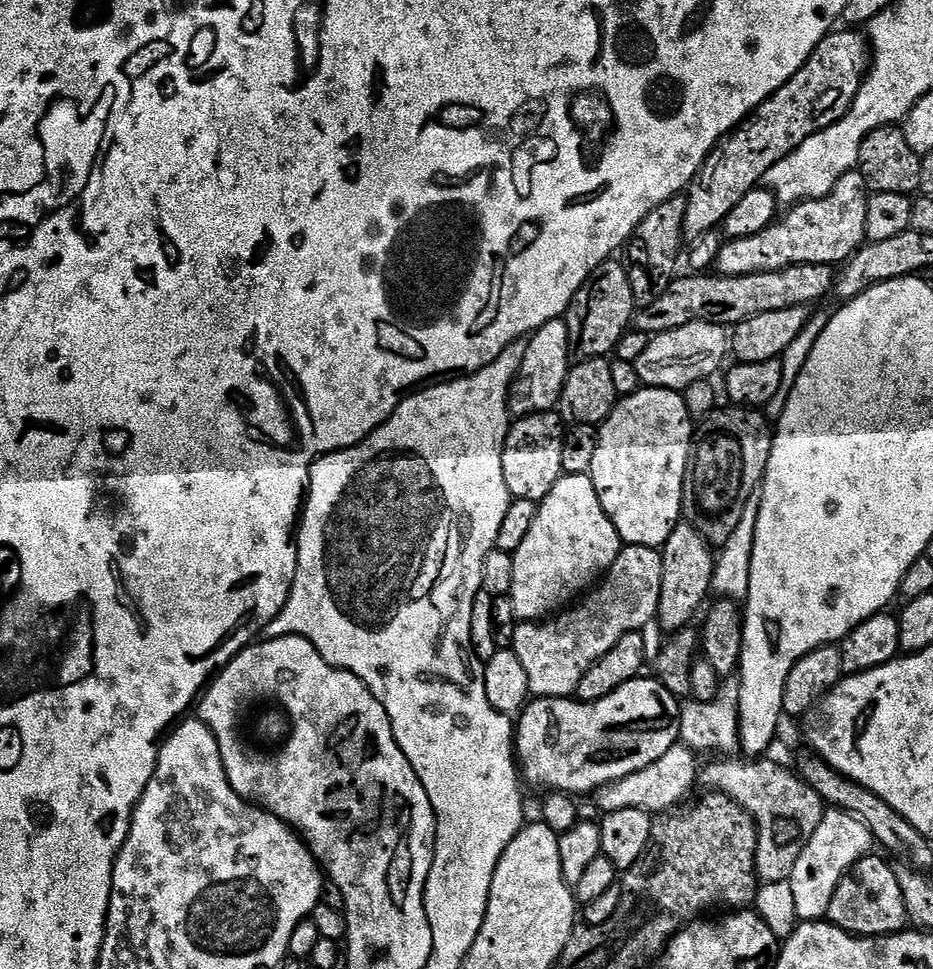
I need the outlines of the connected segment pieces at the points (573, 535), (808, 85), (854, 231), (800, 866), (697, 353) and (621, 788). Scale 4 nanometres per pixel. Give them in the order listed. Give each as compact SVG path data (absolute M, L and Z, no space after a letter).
M591 475L561 476L550 494L539 501L534 526L530 526L530 534L526 534L512 558L514 586L510 597L517 621L540 622L567 609L603 577L618 558L621 547L614 522L610 522L602 502L598 502Z
M848 31L852 32L829 32L823 42L812 51L812 57L770 99L759 104L745 123L733 128L704 159L704 165L696 171L696 177L686 189L688 209L684 219L684 231L689 241L696 240L705 232L719 229L730 210L734 210L734 206L738 206L738 202L742 202L742 198L761 183L770 166L782 162L782 158L798 150L798 146L802 146L806 138L836 124L850 110L860 89L860 82L870 67L870 45L861 33L860 36L856 33L859 31Z
M859 170L850 171L842 178L838 178L830 194L789 207L785 211L788 212L785 216L783 213L779 219L769 224L766 230L750 238L725 243L716 255L715 271L722 276L746 276L755 272L779 272L781 268L789 268L792 264L843 265L851 260L866 243L866 206L869 195L866 178L862 178Z
M825 811L818 830L802 850L798 862L792 871L792 889L794 890L794 910L797 917L804 922L820 922L828 915L830 898L838 882L874 848L871 831L856 816L846 811Z
M690 322L686 326L678 326L678 330L663 332L651 337L646 350L635 362L636 369L640 375L641 385L649 388L671 388L673 390L684 390L696 380L708 380L712 378L720 368L720 363L730 352L730 336L725 325L707 324L706 322Z
M678 742L673 748L666 750L666 754L662 754L662 758L658 758L658 762L597 791L594 796L596 804L604 814L631 808L649 814L667 813L679 805L676 803L691 790L692 783L694 785L697 783L698 764L696 768L696 760L698 760L697 753L693 752L687 744Z

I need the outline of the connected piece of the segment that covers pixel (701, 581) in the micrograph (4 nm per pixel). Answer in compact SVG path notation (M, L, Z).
M686 522L677 524L670 538L662 546L662 594L658 602L656 620L658 624L675 634L687 629L696 611L705 607L704 599L712 592L712 573L714 571L714 552L707 542Z

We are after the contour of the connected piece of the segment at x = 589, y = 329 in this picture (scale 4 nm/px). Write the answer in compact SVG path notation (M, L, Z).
M616 258L605 260L588 275L588 281L578 289L576 297L568 305L569 353L577 361L611 357L617 351L620 340L632 328L632 318L637 311L638 305L634 290L630 290L627 267Z

